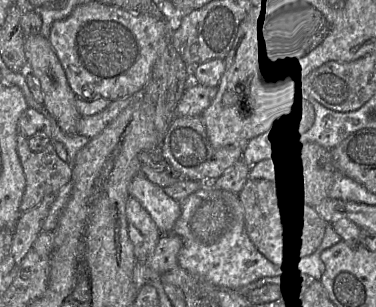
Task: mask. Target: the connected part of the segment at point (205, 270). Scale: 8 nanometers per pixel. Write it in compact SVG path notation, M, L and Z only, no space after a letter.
M203 183L202 187L181 203L181 214L172 233L183 241L178 264L192 274L229 289L239 289L272 272L296 274L309 279L313 285L322 285L325 266L321 253L341 241L331 224L327 224L317 253L310 259L291 263L282 257L268 257L251 241L245 229L244 208L238 194Z

